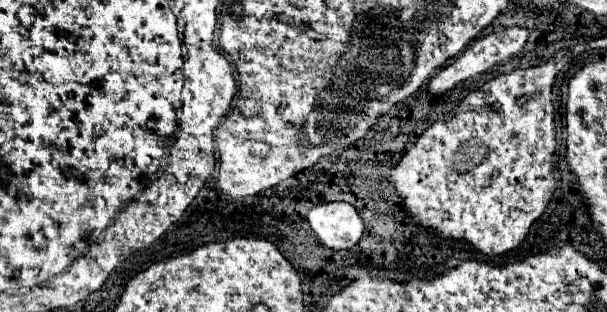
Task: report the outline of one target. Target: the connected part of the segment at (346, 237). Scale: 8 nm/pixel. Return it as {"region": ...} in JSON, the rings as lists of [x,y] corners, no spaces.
{"region":[[[343,201],[317,205],[309,211],[307,221],[319,241],[331,249],[351,249],[359,243],[365,223],[361,213]]]}

